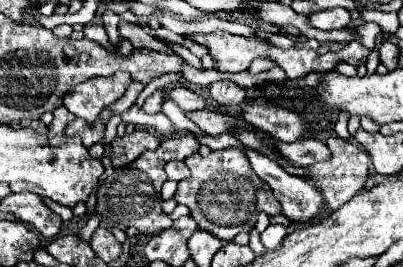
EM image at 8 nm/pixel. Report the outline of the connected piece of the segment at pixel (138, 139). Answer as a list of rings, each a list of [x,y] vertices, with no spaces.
[[[137,129],[131,135],[123,135],[123,137],[113,139],[113,143],[111,143],[113,167],[131,165],[145,149],[155,149],[157,145],[159,145],[159,139],[143,129]]]

